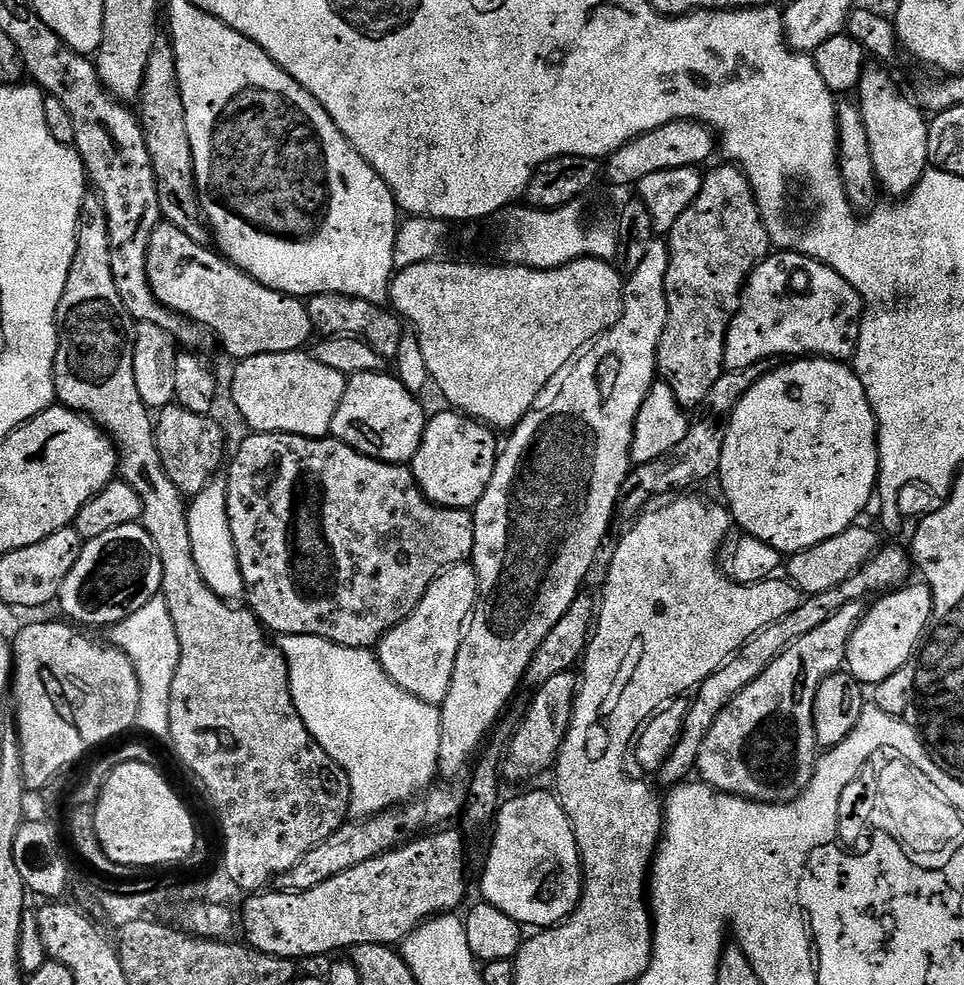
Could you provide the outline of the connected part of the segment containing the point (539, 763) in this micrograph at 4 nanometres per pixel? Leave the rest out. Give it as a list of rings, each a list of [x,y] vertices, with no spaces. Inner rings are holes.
[[[571,671],[554,674],[550,682],[541,684],[535,689],[536,697],[528,708],[528,717],[525,718],[524,724],[522,720],[518,728],[519,735],[532,736],[532,749],[528,752],[526,745],[517,746],[516,764],[503,765],[502,772],[505,777],[524,776],[527,772],[540,772],[543,768],[553,767],[564,735],[568,733],[568,727],[572,721],[572,705],[576,703],[578,680],[575,675],[573,677],[572,675]],[[548,724],[552,724],[552,728]]]

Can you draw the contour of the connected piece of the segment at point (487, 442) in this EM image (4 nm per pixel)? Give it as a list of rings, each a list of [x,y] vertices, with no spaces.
[[[455,410],[447,411],[438,413],[433,420],[431,417],[425,423],[422,442],[418,446],[415,458],[410,462],[410,471],[413,478],[416,479],[416,487],[424,493],[425,500],[441,508],[472,510],[482,498],[482,494],[494,474],[498,444],[496,448],[496,440],[492,437],[495,436],[493,429],[471,418],[465,418]]]

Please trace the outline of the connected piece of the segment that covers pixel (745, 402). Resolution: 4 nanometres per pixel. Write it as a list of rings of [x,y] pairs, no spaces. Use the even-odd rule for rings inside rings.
[[[796,358],[791,362],[784,362],[781,368],[773,372],[765,371],[759,382],[752,389],[744,393],[738,406],[732,412],[732,419],[727,421],[720,459],[718,481],[724,487],[724,496],[728,499],[727,511],[744,527],[743,531],[769,544],[781,554],[801,552],[810,546],[818,546],[818,542],[826,542],[826,538],[834,538],[845,530],[853,527],[856,520],[864,512],[864,507],[874,500],[874,493],[878,488],[880,479],[880,446],[878,443],[878,425],[876,416],[872,413],[872,405],[868,402],[868,395],[862,386],[860,377],[856,375],[847,363],[836,358]]]

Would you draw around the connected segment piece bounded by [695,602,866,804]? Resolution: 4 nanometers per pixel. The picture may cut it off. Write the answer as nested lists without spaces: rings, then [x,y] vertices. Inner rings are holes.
[[[860,602],[842,606],[818,630],[810,630],[802,638],[798,638],[779,656],[746,690],[736,695],[718,714],[714,726],[706,734],[702,742],[702,750],[698,754],[695,771],[700,772],[699,779],[712,785],[720,792],[731,792],[746,796],[751,800],[759,800],[768,804],[783,803],[795,800],[804,792],[812,780],[812,771],[816,768],[818,745],[814,730],[814,698],[818,694],[818,686],[834,673],[845,667],[848,658],[848,643],[860,618],[866,611]]]

